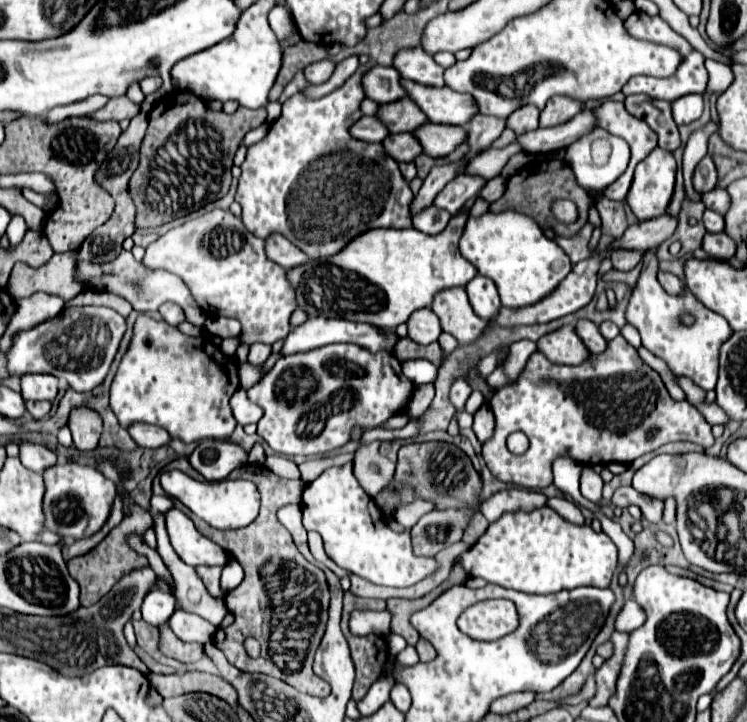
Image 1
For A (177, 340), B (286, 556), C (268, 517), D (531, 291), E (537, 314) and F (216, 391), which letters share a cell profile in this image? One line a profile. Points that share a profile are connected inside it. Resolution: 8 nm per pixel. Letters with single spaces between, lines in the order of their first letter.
A F
B C
D
E

